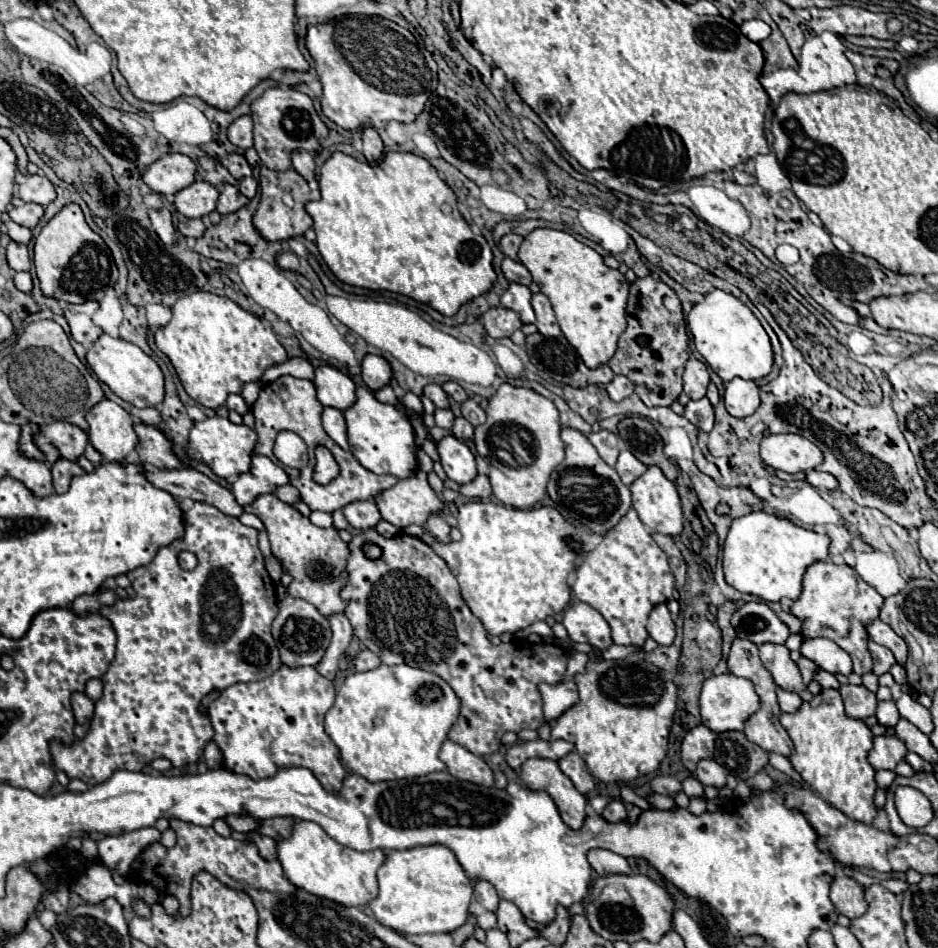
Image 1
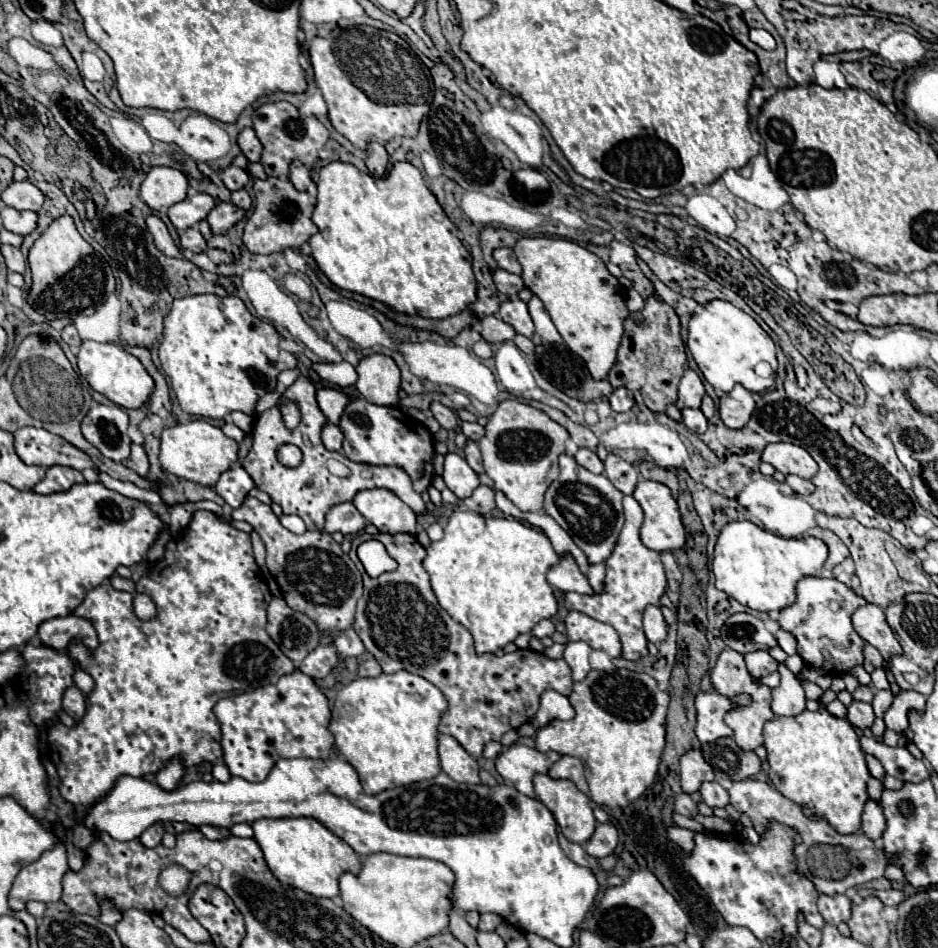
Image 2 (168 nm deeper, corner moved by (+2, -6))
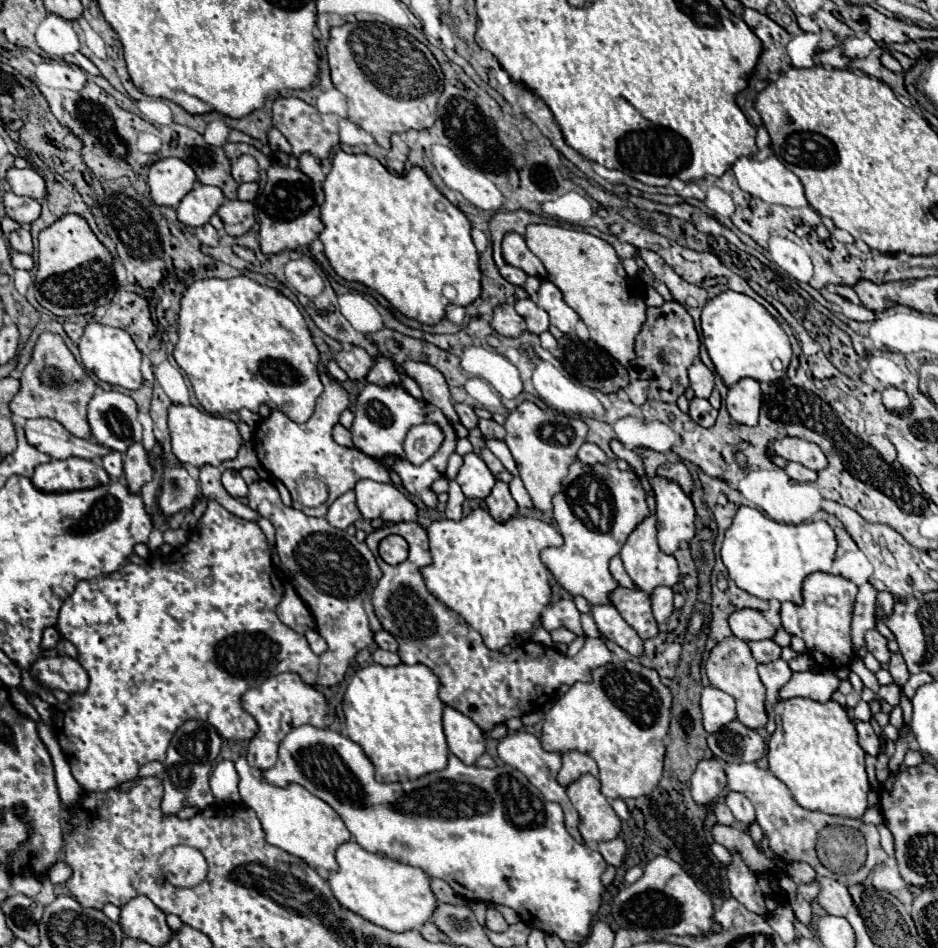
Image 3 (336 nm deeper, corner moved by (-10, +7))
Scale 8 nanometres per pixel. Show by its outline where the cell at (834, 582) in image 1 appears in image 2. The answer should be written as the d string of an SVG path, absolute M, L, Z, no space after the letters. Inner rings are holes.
M804 577L796 585L796 601L780 611L778 623L798 641L798 655L806 665L824 669L828 675L840 675L864 663L864 641L852 627L852 613L866 601L836 579Z

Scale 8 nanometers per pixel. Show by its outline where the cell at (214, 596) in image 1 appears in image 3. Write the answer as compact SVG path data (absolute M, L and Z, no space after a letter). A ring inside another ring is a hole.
M210 500L204 516L200 518L198 526L190 532L188 542L184 546L174 548L168 556L152 556L146 560L144 566L126 562L124 566L120 566L116 572L112 572L108 576L84 580L76 586L74 594L64 602L64 606L60 610L58 630L66 640L70 640L78 648L78 662L86 668L86 672L90 676L90 686L84 694L74 694L68 704L56 706L52 724L54 724L54 734L58 738L58 744L72 768L72 776L86 792L112 790L120 782L136 778L140 766L144 766L146 762L152 762L152 760L162 762L166 758L166 748L168 748L174 732L188 720L204 720L204 722L212 724L216 728L216 732L220 732L220 738L224 738L224 740L250 740L256 734L258 726L256 726L254 718L240 708L240 696L242 696L242 692L246 692L248 688L256 686L258 682L262 682L270 676L276 676L276 674L282 674L288 670L288 672L300 674L304 682L316 684L318 656L308 648L306 636L284 626L274 612L274 608L278 606L278 602L282 598L282 588L274 586L274 582L270 578L272 574L274 574L274 566L270 560L270 548L268 548L262 528L256 522L250 522L250 520L230 514L218 502Z

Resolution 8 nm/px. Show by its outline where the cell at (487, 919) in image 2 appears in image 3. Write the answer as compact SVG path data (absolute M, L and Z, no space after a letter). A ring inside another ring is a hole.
M488 908L488 912L486 912L486 926L492 932L504 932L508 928L506 920L502 918L502 914L498 910L492 910L492 908Z

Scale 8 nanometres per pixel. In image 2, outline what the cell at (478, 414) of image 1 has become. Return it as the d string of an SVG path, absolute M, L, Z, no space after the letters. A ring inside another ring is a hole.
M462 423L460 429L470 441L480 441L484 437L484 427L478 423Z

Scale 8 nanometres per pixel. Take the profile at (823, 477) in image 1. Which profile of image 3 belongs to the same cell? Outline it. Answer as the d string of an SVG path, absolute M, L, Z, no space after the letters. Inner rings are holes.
M788 462L788 466L784 470L796 482L814 482L816 476L818 476L818 472L810 470L810 468L806 468L806 466L798 464L798 462Z

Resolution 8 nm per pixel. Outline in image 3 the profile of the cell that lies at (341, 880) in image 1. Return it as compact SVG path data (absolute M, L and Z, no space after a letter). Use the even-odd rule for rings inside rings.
M242 756L234 764L240 776L240 796L258 814L266 832L266 842L304 860L310 868L324 868L328 872L336 872L336 848L350 840L350 832L340 820L338 812L298 784L290 784L288 788L274 788L262 782L264 778L260 770L248 766L246 758Z

